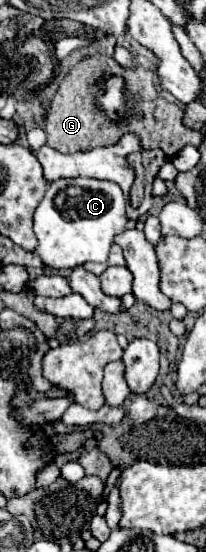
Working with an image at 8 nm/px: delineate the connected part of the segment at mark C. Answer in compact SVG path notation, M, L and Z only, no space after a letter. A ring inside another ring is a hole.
M59 178L49 182L45 198L33 216L37 236L35 254L53 270L75 268L85 262L103 262L113 238L127 228L127 200L117 184L93 178Z

